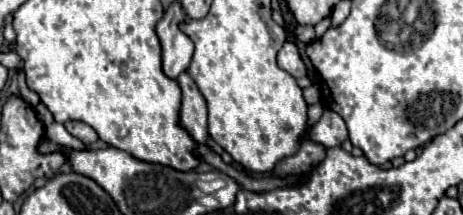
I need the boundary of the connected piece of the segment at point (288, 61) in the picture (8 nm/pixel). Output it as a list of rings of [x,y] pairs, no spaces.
[[[286,42],[282,46],[282,50],[278,52],[278,66],[282,70],[286,70],[288,74],[292,74],[294,78],[306,76],[306,66],[304,66],[300,52],[298,52],[298,46],[294,42]]]

